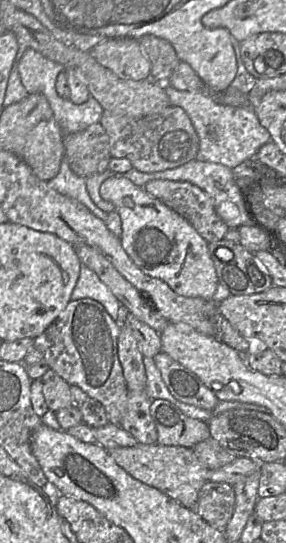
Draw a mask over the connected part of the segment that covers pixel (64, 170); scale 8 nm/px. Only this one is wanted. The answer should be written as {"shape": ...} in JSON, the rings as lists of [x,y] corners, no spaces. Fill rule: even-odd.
{"shape":[[[63,158],[58,174],[48,181],[48,185],[57,192],[79,201],[105,222],[109,213],[98,208],[90,198],[87,192],[86,178],[75,174],[67,160]]]}

